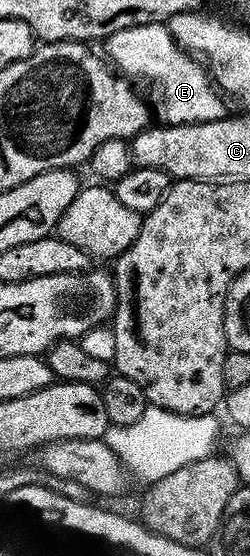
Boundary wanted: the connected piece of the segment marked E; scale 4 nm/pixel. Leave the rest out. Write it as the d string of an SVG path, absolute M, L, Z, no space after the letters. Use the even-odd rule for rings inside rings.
M151 22L126 28L122 32L114 32L110 37L103 39L102 46L107 61L123 77L137 83L149 82L160 93L160 103L154 106L154 110L155 113L156 110L160 113L161 123L181 126L191 122L213 122L229 117L230 110L224 107L225 95L214 85L209 71L176 41L176 37L165 23Z

